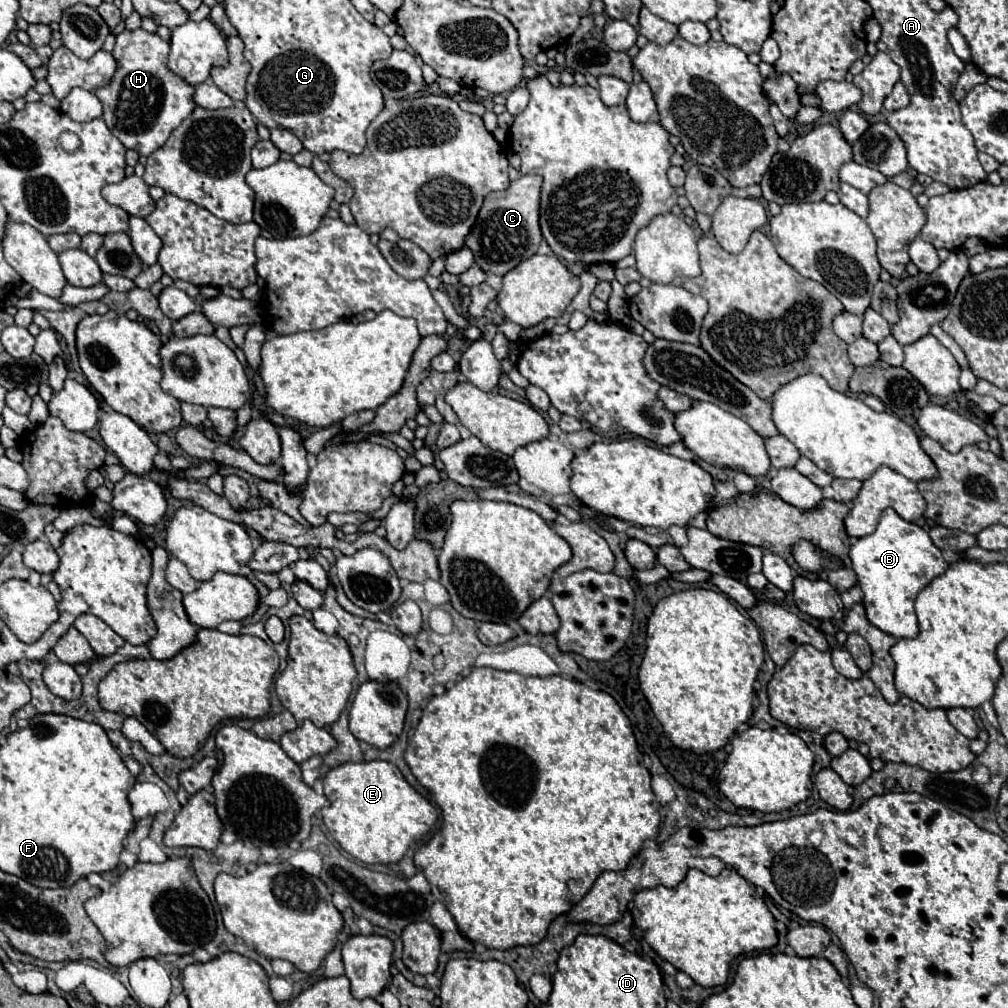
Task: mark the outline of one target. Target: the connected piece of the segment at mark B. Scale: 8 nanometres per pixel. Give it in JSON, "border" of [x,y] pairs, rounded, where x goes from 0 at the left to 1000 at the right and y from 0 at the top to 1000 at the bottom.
{"border":[[[878,505],[868,529],[850,535],[842,553],[856,586],[860,616],[890,634],[910,632],[912,618],[908,610],[908,592],[926,576],[926,572],[934,570],[941,563],[920,527],[894,515],[886,505]]]}

